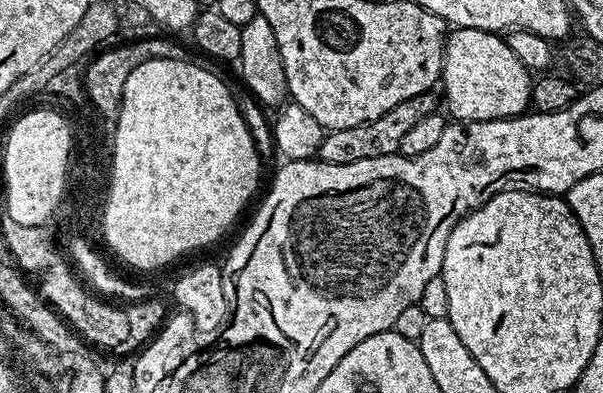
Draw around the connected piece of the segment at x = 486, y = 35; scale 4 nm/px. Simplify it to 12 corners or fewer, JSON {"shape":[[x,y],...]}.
{"shape":[[453,27],[439,83],[462,123],[512,119],[533,98],[500,34]]}

